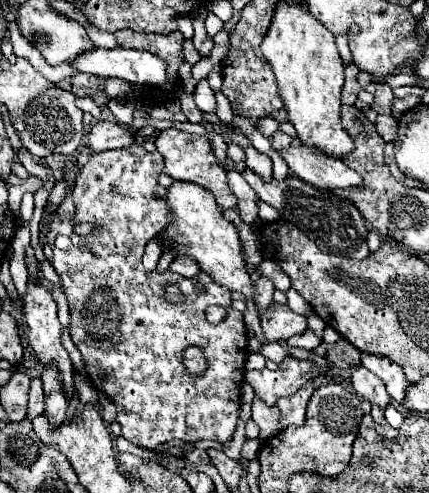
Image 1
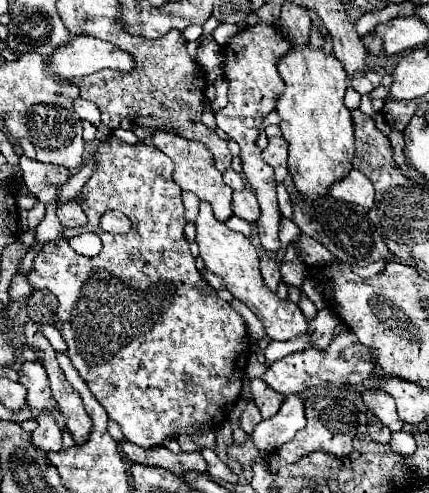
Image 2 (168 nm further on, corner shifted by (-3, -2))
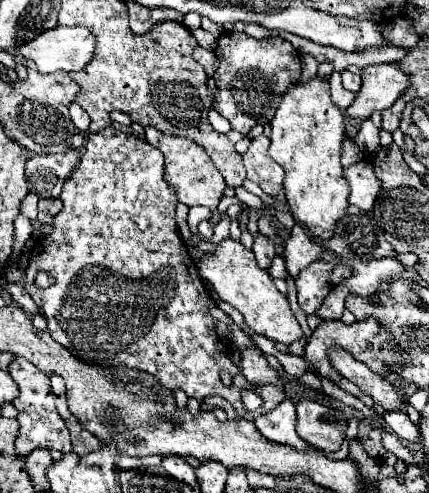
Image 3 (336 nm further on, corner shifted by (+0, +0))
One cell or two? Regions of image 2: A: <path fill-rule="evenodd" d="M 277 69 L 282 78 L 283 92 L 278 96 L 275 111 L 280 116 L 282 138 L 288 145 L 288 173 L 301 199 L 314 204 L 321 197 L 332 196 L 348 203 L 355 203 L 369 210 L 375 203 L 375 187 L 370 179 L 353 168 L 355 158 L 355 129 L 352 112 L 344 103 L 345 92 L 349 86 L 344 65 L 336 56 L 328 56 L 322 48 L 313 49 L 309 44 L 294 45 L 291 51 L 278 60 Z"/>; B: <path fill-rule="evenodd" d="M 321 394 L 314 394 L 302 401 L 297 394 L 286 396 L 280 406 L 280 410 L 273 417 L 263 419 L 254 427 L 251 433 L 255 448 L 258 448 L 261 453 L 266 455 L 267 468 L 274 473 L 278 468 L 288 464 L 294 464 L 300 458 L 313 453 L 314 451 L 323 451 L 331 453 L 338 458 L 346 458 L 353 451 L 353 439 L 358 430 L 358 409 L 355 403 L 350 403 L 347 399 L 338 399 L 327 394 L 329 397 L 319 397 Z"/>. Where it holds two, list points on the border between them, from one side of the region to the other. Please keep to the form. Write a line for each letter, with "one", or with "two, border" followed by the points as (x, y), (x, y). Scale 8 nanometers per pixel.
A: two, border (352, 167), (345, 176), (329, 188), (329, 195)
B: two, border (303, 401), (305, 425), (290, 440), (266, 455)

